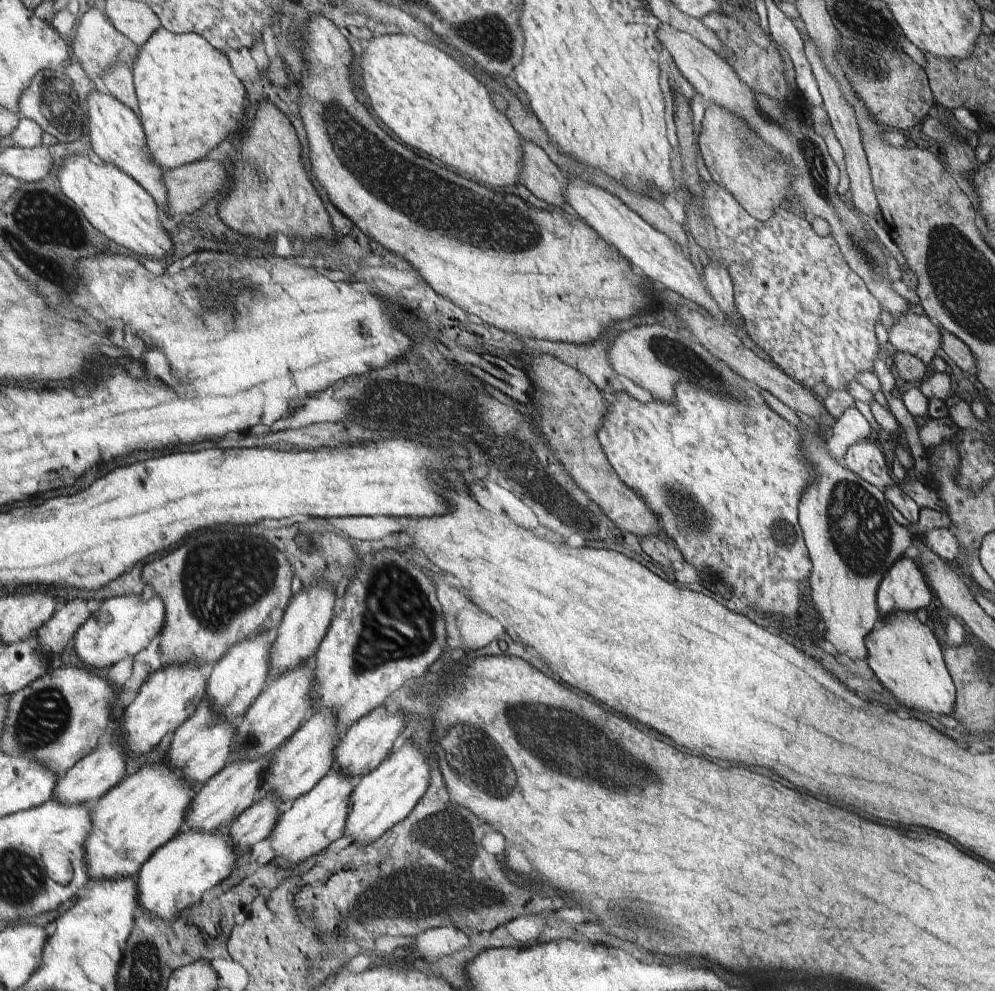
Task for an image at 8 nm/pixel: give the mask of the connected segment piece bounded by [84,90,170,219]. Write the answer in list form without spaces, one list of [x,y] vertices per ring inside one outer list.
[[[95,91],[88,97],[88,121],[84,123],[89,130],[91,148],[97,154],[96,159],[113,164],[141,185],[158,202],[159,208],[168,219],[170,197],[167,196],[167,184],[163,180],[166,172],[156,161],[147,145],[147,133],[139,116],[130,107],[120,102],[113,95]]]

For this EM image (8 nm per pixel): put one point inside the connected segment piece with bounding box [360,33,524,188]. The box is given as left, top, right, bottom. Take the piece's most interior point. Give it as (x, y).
(434, 104)

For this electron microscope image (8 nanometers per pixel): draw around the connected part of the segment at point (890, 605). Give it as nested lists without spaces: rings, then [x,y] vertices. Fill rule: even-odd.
[[[900,557],[880,581],[877,592],[877,606],[885,617],[896,611],[914,613],[927,608],[932,602],[932,592],[924,572],[913,559]]]

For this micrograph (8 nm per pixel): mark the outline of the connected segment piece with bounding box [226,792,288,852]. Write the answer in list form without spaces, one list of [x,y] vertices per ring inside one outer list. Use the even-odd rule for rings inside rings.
[[[268,792],[260,794],[258,799],[232,822],[226,832],[234,837],[238,850],[246,852],[256,842],[268,838],[277,816],[286,807],[288,806]]]

